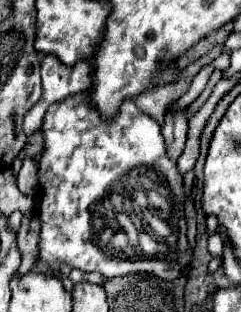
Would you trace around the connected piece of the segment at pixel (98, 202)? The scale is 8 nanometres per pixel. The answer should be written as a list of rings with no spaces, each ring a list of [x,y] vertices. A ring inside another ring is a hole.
[[[80,91],[66,101],[50,105],[48,113],[44,115],[42,131],[44,151],[38,169],[40,193],[36,201],[42,231],[40,261],[36,263],[34,271],[52,275],[54,269],[68,263],[72,269],[96,271],[104,277],[146,271],[160,279],[178,279],[182,271],[190,269],[194,251],[186,239],[184,179],[176,161],[166,153],[166,141],[160,133],[160,125],[150,115],[142,113],[132,99],[126,99],[114,119],[102,119],[92,107],[88,91]]]

